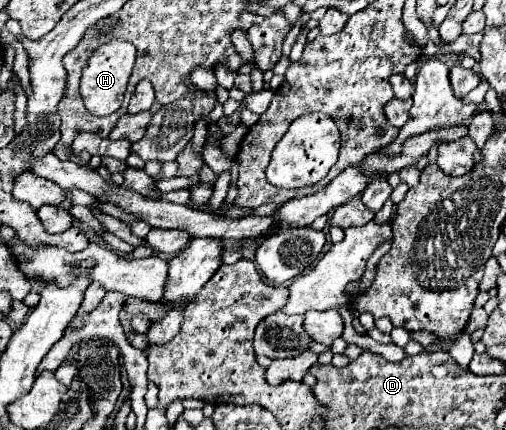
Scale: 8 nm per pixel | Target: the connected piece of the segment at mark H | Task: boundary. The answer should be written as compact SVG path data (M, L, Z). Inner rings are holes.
M114 38L114 40L106 42L94 50L94 54L90 56L90 60L82 72L82 84L80 84L80 94L82 94L84 104L86 104L90 114L108 116L122 106L124 92L126 92L134 62L136 62L136 50L126 40Z

